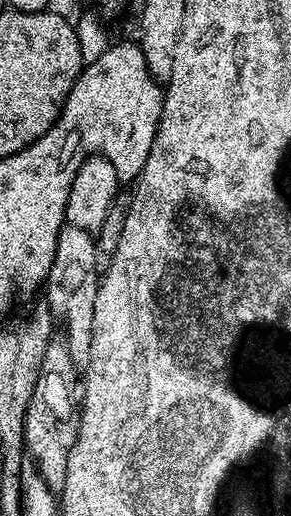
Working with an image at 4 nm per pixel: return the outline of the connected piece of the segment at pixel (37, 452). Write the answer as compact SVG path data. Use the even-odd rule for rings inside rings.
M53 340L45 348L45 360L41 362L36 388L29 400L27 419L24 422L26 453L35 461L34 469L43 477L51 489L62 491L67 475L67 465L79 435L80 411L77 409L75 385L80 385L81 374L77 363L71 359L66 341Z

